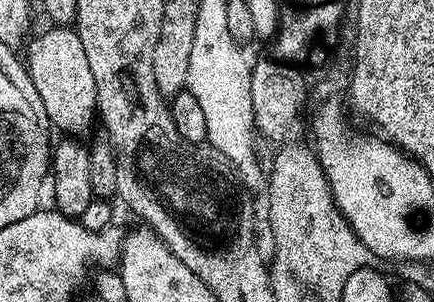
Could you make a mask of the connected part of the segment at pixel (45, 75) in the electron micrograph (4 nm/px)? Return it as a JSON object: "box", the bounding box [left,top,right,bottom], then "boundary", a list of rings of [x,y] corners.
{"box":[25,26,97,136],"boundary":[[[51,26],[49,30],[35,37],[25,55],[26,69],[35,84],[35,90],[43,101],[50,125],[61,129],[62,133],[79,136],[89,129],[97,116],[97,93],[95,76],[88,63],[87,52],[76,29],[72,27]]]}

